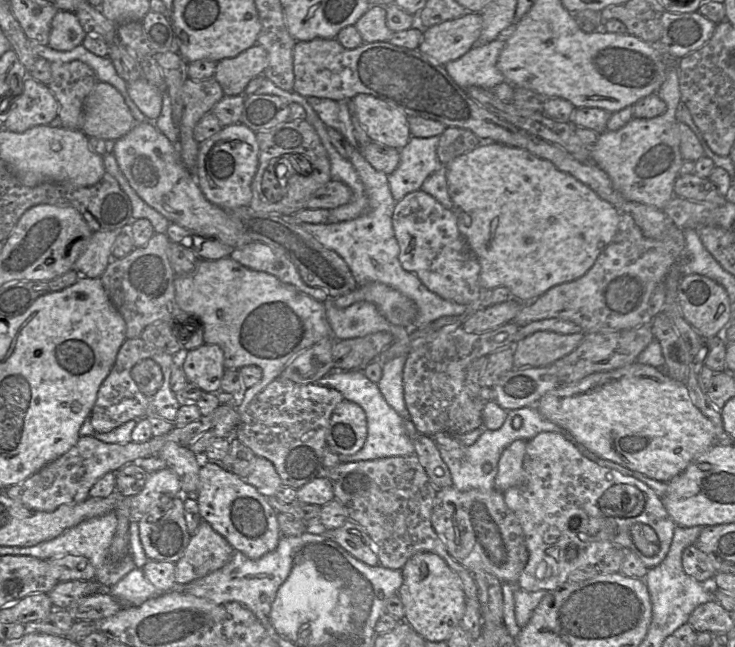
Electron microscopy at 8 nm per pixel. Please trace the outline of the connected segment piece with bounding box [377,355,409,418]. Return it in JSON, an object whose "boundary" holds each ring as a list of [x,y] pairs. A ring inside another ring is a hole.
{"boundary":[[[401,355],[382,363],[382,376],[377,383],[386,402],[403,418],[409,417],[403,387],[403,368],[407,355]]]}

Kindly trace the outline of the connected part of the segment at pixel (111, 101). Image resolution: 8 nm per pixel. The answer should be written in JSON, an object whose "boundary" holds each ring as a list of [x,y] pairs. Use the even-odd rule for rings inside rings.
{"boundary":[[[98,81],[84,100],[81,130],[89,138],[118,140],[137,124],[121,93]]]}

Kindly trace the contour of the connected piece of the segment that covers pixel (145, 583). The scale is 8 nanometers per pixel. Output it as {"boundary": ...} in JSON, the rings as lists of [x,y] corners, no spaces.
{"boundary":[[[134,568],[111,588],[99,584],[97,593],[110,593],[122,607],[139,606],[145,601],[163,594],[146,579],[142,568]]]}

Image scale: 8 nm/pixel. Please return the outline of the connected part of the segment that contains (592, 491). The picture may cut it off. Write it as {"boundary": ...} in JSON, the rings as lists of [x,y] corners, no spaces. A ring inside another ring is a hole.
{"boundary":[[[541,432],[527,441],[523,468],[523,483],[503,493],[505,504],[515,514],[523,529],[529,554],[515,587],[529,592],[553,591],[567,582],[571,572],[585,566],[597,566],[614,548],[632,551],[648,569],[658,566],[666,558],[677,525],[667,512],[662,498],[641,480],[589,460],[572,442],[557,432]],[[617,484],[628,484],[643,492],[645,507],[639,516],[607,517],[601,512],[599,499],[610,487]]]}

